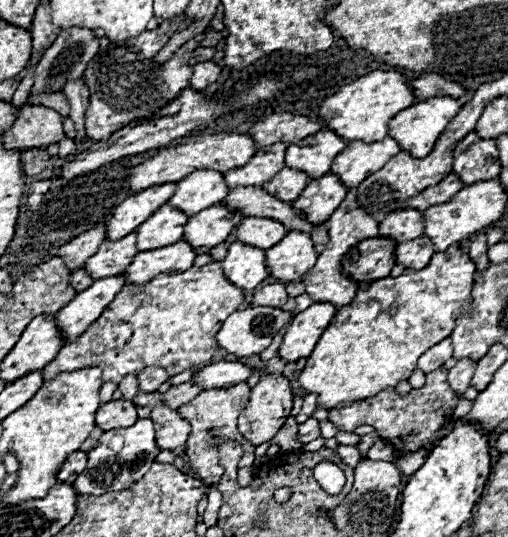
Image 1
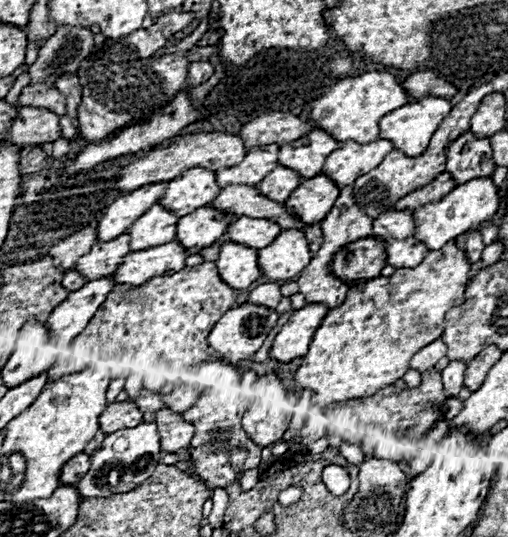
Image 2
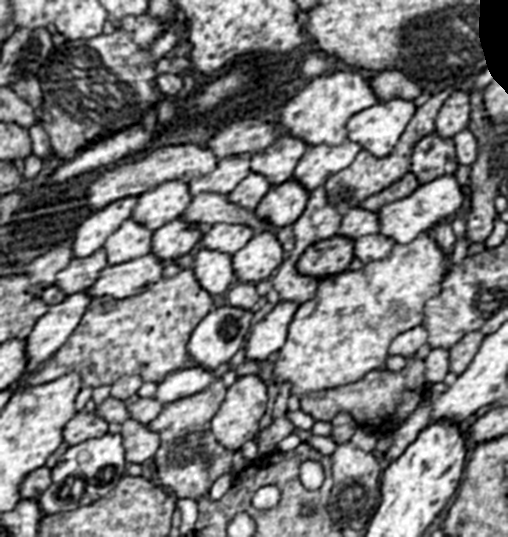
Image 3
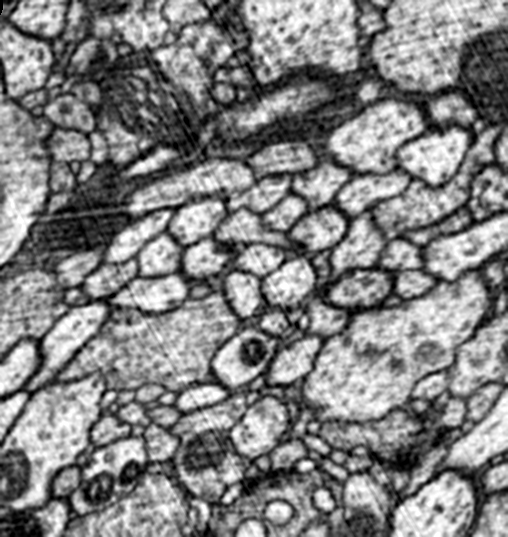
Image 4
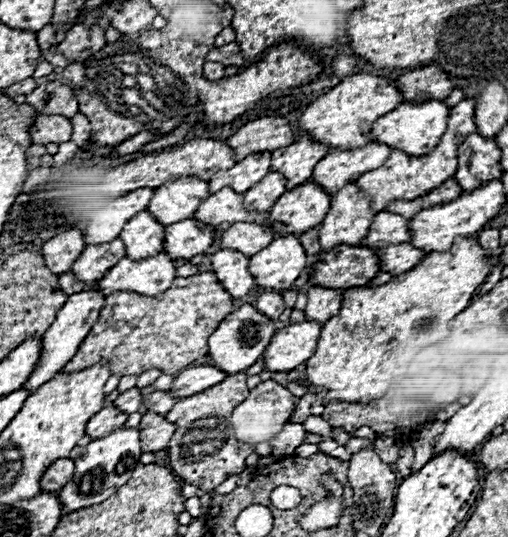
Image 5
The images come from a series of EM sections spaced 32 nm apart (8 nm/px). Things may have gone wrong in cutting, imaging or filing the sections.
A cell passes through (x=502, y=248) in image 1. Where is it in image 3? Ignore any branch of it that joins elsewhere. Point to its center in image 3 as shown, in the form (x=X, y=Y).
(x=461, y=247)

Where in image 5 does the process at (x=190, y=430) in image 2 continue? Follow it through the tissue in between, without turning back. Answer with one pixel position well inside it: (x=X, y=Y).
(x=157, y=434)

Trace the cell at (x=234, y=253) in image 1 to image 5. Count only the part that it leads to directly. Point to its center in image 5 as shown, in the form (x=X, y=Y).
(x=231, y=268)

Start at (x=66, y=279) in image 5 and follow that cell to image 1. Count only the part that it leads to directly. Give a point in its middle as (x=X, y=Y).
(x=81, y=279)

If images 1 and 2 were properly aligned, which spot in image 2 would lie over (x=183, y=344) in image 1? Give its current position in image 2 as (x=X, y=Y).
(x=177, y=343)

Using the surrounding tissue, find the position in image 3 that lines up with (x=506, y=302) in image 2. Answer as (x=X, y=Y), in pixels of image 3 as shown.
(x=486, y=288)

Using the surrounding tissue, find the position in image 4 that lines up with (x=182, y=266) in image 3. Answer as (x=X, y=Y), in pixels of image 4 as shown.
(x=214, y=286)

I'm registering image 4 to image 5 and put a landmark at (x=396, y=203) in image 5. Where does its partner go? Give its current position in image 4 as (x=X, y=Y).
(x=407, y=231)

